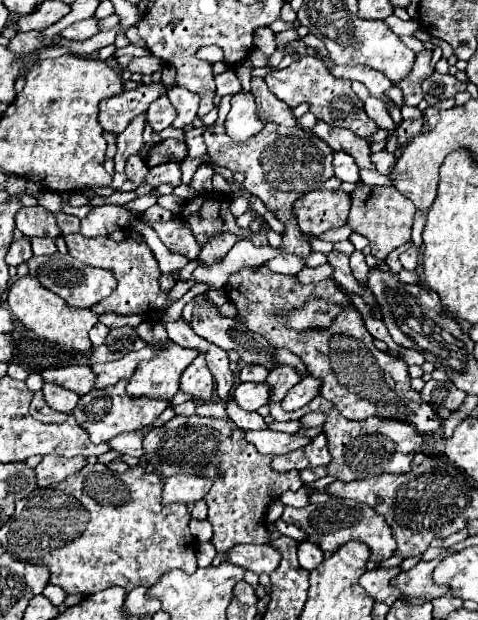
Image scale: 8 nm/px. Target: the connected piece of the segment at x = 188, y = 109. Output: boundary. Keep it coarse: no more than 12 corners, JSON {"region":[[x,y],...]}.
{"region":[[179,85],[167,91],[177,117],[171,127],[183,129],[197,115],[199,97]]}

